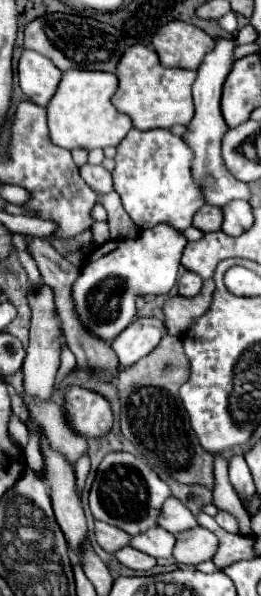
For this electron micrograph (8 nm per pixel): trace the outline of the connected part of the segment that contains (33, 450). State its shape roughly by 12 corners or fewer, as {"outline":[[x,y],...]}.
{"outline":[[36,433],[26,447],[26,463],[42,471],[42,455]]}

